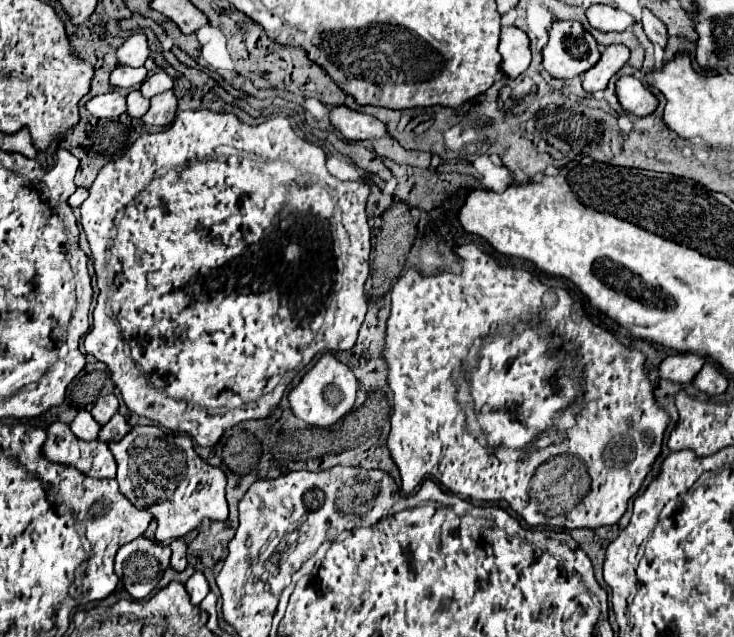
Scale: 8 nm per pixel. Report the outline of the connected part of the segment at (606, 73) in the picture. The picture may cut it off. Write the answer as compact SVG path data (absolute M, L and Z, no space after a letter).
M624 44L606 46L600 60L580 76L584 90L590 94L604 90L608 86L608 80L626 64L628 56L630 56L630 50Z

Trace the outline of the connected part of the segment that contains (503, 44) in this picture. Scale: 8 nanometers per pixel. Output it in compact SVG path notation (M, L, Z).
M502 28L498 52L502 56L500 68L512 80L530 66L530 40L520 28Z

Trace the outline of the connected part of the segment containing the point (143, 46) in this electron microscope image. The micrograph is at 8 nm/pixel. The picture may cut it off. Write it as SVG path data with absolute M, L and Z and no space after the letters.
M134 34L130 36L118 50L116 50L116 56L122 64L126 66L144 66L144 62L148 60L148 40L144 34Z

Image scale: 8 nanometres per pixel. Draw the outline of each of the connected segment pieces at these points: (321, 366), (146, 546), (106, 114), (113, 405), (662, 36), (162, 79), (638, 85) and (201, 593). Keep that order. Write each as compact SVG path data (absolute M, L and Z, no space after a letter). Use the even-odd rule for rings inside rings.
M326 352L310 372L306 372L306 376L302 378L302 382L290 392L290 406L294 410L294 414L304 420L310 426L332 426L336 424L340 418L344 418L348 412L354 410L356 404L356 390L358 390L358 380L352 374L352 370L342 364L334 354Z
M140 536L140 538L124 544L118 550L118 554L116 554L116 576L122 580L124 588L130 592L132 598L144 600L156 590L162 572L170 566L170 554L172 554L170 546L160 546L160 544L156 544L144 536Z
M108 92L108 94L102 94L102 96L94 96L88 104L86 104L88 112L96 118L118 118L120 114L126 112L126 98L118 92Z
M108 394L108 396L100 396L94 404L94 408L90 410L90 414L94 416L94 420L98 424L106 424L114 414L118 412L118 398L114 394Z
M644 10L644 14L642 14L642 26L644 26L644 32L646 32L650 42L660 44L662 48L666 48L666 44L668 44L666 26L654 14L650 14L648 10Z
M158 72L158 74L150 76L146 82L142 82L140 92L142 92L144 98L152 98L152 96L156 96L160 92L172 90L172 86L174 86L174 80L166 72Z
M622 76L616 82L616 96L622 108L636 116L648 116L658 106L656 96L636 76Z
M194 572L188 578L188 582L186 582L186 590L190 594L190 602L194 606L198 606L206 598L206 594L210 592L210 586L208 586L208 582L206 582L206 578L204 578L202 572Z

